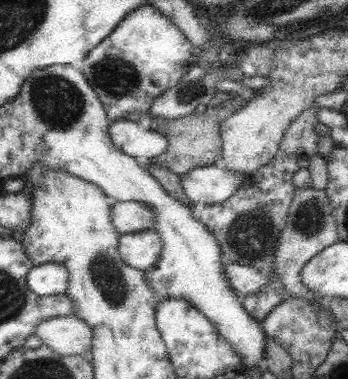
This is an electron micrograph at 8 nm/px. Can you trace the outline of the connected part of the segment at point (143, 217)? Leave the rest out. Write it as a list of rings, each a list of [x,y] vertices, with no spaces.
[[[114,202],[112,204],[112,223],[120,235],[152,230],[154,212],[144,202]]]

